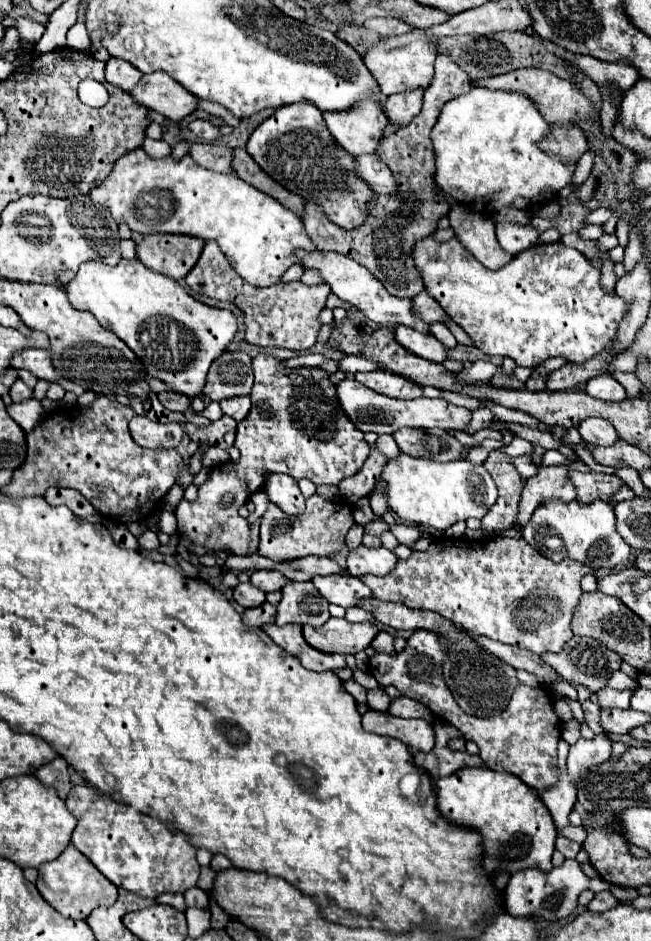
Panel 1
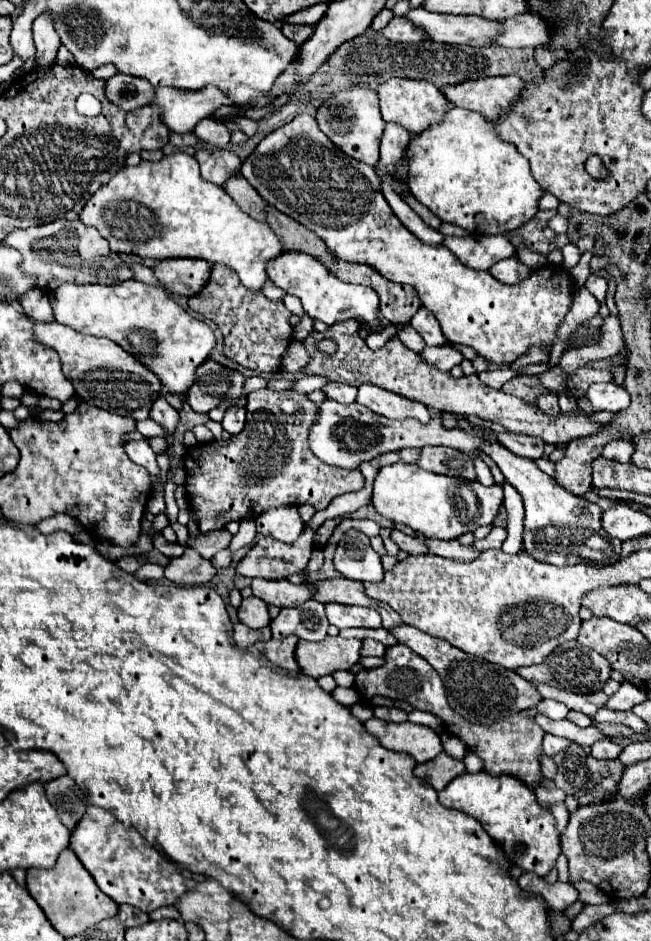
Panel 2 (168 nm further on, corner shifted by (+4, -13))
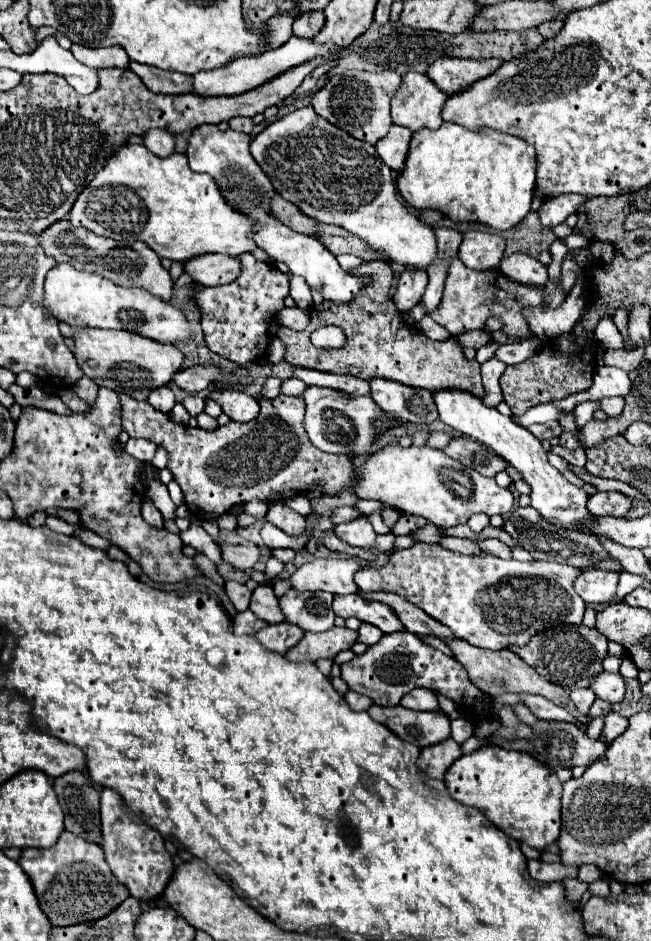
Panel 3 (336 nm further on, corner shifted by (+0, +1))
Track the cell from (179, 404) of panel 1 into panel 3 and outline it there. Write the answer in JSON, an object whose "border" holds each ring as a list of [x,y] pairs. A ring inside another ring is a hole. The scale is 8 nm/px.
{"border":[[[159,386],[155,390],[151,390],[147,402],[159,410],[159,412],[171,412],[171,408],[175,406],[175,396],[173,396],[173,390],[169,386]]]}

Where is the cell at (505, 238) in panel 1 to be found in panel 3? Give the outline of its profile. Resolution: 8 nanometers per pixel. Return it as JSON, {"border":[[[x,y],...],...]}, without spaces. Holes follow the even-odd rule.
{"border":[[[467,232],[459,246],[459,260],[471,270],[495,270],[503,258],[505,240],[499,234],[489,232]]]}

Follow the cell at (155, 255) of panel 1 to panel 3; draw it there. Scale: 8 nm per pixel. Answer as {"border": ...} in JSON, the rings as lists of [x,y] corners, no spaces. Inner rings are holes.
{"border":[[[203,254],[189,264],[183,264],[185,272],[201,286],[221,286],[233,282],[241,274],[241,260],[225,254]]]}

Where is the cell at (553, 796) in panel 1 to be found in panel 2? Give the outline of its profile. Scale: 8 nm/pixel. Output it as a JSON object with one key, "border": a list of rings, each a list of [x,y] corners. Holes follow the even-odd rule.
{"border":[[[539,786],[539,788],[535,788],[535,796],[537,796],[537,802],[541,804],[541,806],[545,806],[545,808],[551,808],[553,804],[559,804],[559,802],[563,802],[565,800],[565,792],[561,790],[561,788],[543,788],[543,786]]]}

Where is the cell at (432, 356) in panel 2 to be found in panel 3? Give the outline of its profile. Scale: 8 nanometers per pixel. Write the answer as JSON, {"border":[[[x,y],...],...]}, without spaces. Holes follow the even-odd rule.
{"border":[[[477,330],[477,332],[465,332],[459,338],[461,346],[471,346],[471,348],[481,348],[487,342],[491,342],[491,334],[487,334],[485,330]]]}

